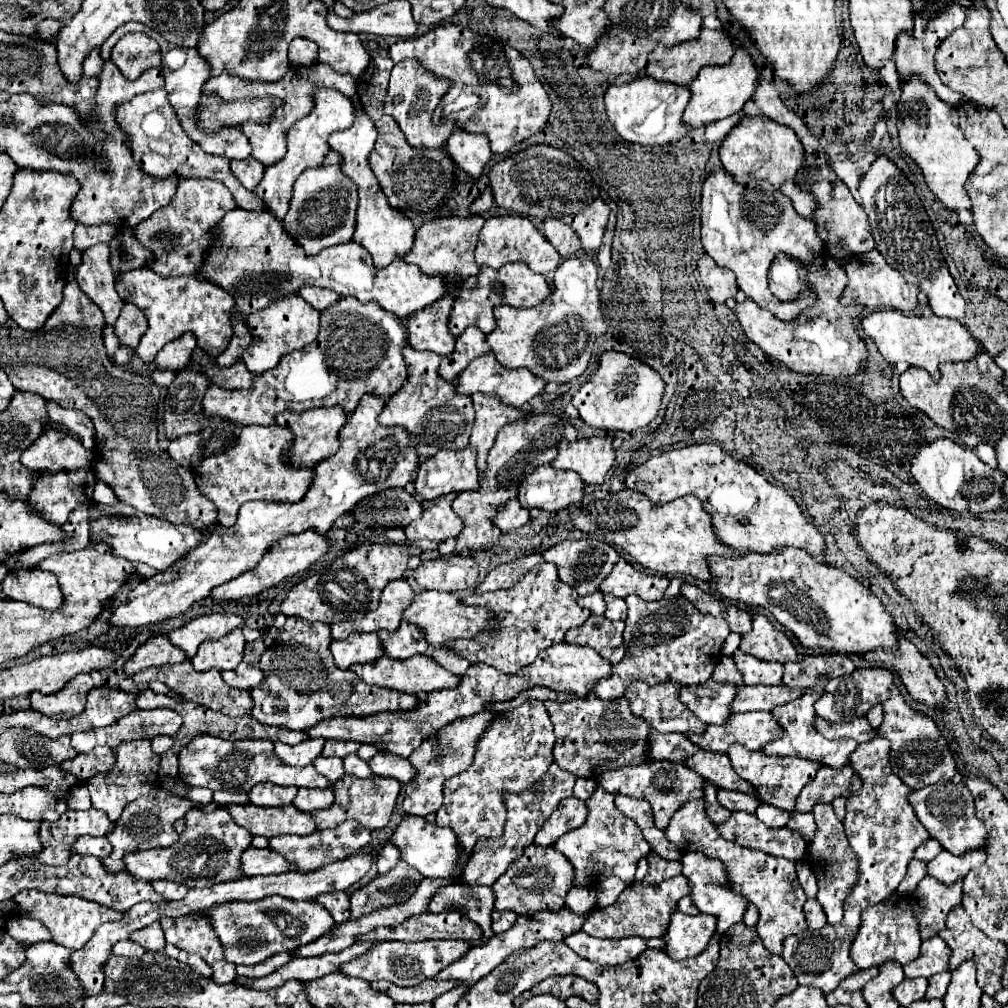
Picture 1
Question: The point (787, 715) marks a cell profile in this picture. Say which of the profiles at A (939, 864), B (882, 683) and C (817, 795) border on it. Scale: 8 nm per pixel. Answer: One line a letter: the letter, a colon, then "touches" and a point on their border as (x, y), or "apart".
A: apart
B: touches (817, 698)
C: touches (836, 767)

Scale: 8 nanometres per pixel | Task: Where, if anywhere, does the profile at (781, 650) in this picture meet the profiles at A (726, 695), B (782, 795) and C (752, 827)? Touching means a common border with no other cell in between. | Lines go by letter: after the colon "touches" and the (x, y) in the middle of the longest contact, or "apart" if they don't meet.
A: apart
B: apart
C: apart

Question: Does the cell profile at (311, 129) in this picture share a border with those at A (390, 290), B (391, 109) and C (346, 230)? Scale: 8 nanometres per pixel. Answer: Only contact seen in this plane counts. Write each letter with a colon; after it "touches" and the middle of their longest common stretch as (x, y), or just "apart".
A: touches (271, 213)
B: apart
C: touches (293, 184)

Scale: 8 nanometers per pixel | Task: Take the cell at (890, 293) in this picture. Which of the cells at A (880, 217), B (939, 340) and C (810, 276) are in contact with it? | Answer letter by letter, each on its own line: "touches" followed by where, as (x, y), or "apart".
A: touches (891, 265)
B: touches (895, 309)
C: touches (845, 287)

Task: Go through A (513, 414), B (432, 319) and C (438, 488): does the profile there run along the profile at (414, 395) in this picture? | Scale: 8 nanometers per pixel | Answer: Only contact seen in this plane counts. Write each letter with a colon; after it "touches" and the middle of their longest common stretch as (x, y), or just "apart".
A: touches (473, 420)
B: touches (423, 350)
C: touches (444, 449)

